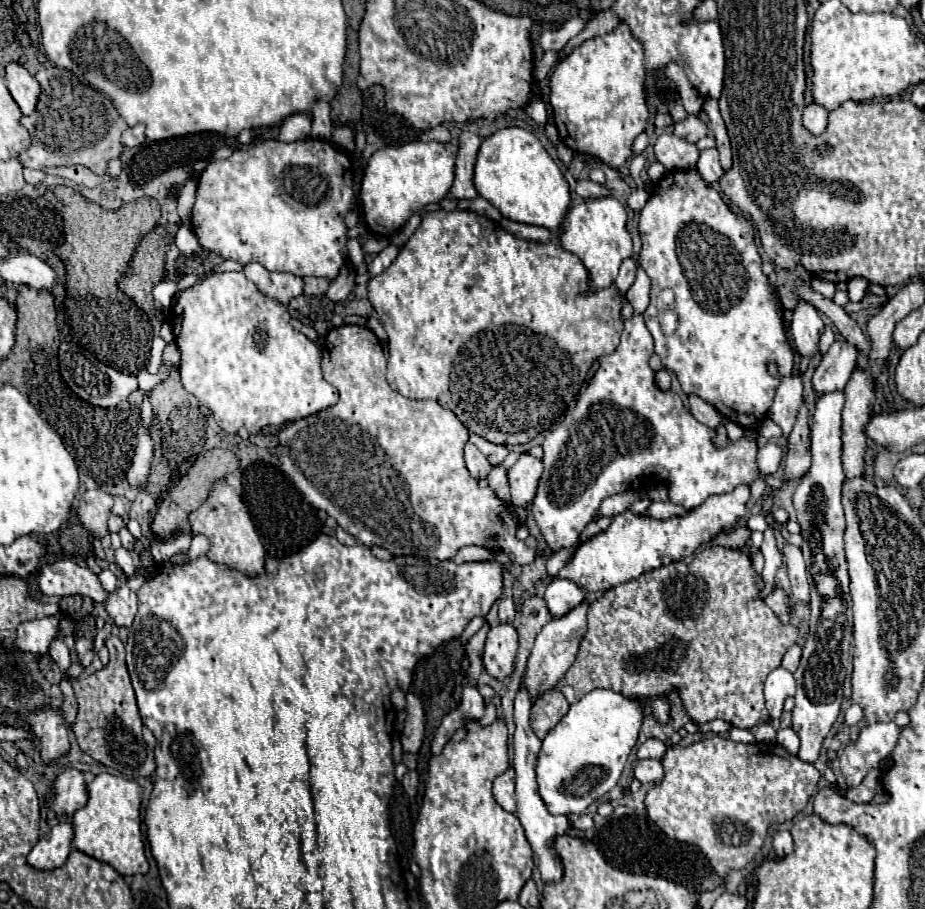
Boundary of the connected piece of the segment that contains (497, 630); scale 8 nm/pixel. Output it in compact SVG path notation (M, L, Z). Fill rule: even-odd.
M511 624L491 626L483 650L483 664L489 676L505 680L513 672L517 656L517 630Z

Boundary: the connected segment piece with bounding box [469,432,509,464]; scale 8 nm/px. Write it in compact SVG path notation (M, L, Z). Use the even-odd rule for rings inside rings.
M469 432L469 440L487 456L487 460L489 460L491 464L501 464L501 462L505 460L505 456L509 454L509 448L507 448L507 446L503 446L503 444L491 444L491 442L487 442L485 438L475 436L473 432Z

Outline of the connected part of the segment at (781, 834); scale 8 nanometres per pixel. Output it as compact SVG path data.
M779 830L779 832L773 836L773 848L775 848L777 858L783 858L783 856L791 854L791 852L793 852L791 834L789 834L787 830Z

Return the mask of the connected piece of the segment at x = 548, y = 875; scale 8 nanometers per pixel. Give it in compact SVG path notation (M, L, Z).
M519 686L519 692L515 696L515 734L513 734L513 768L515 768L515 794L517 794L517 812L515 816L519 818L521 826L525 828L525 836L533 848L533 852L539 858L539 870L541 870L541 878L547 880L559 880L561 878L561 862L557 858L557 854L549 848L549 840L553 836L565 834L569 828L569 820L567 816L551 816L543 804L543 800L537 794L537 782L535 782L535 762L537 762L537 754L541 750L541 740L535 736L533 728L529 726L529 714L531 714L531 694L529 690L525 690L525 686Z

